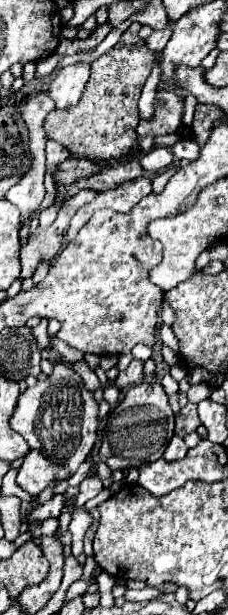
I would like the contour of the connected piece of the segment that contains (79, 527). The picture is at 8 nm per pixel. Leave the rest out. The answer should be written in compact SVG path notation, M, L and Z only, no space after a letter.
M75 507L71 513L71 523L69 523L69 533L73 535L73 555L81 555L83 553L83 535L85 531L91 527L93 517L89 511L85 511L83 507Z

